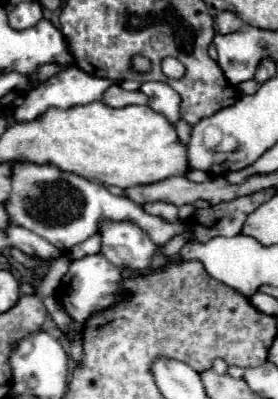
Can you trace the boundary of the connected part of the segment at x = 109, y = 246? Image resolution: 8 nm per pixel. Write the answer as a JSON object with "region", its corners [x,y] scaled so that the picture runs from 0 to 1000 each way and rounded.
{"region":[[[367,556],[367,637],[424,672],[511,682],[554,642],[554,607],[475,556]]]}

